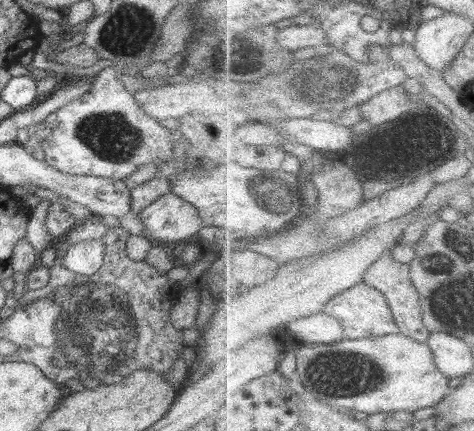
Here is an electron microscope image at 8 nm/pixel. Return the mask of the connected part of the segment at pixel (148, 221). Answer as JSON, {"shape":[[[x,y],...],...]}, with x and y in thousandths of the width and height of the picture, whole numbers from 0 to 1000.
{"shape":[[[365,445],[335,455],[295,492],[306,550],[350,564],[407,552],[432,529],[418,485]]]}

